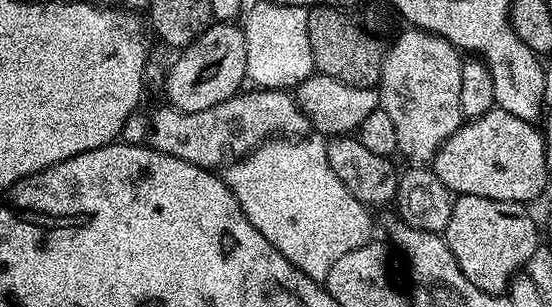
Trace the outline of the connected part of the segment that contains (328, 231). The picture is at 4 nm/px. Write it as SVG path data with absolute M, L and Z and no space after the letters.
M271 138L262 145L255 148L249 156L243 156L237 162L229 165L230 173L225 173L226 185L232 190L236 202L240 202L240 210L304 274L311 276L313 280L325 281L328 270L344 258L352 250L356 250L360 245L367 243L370 236L370 216L367 205L361 204L332 174L332 166L326 164L327 141L322 138L310 140L311 138Z

